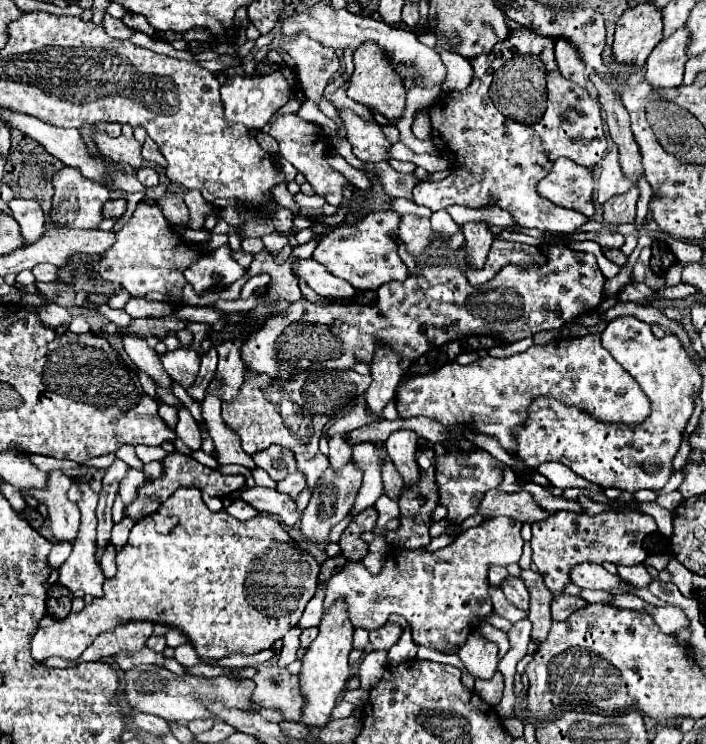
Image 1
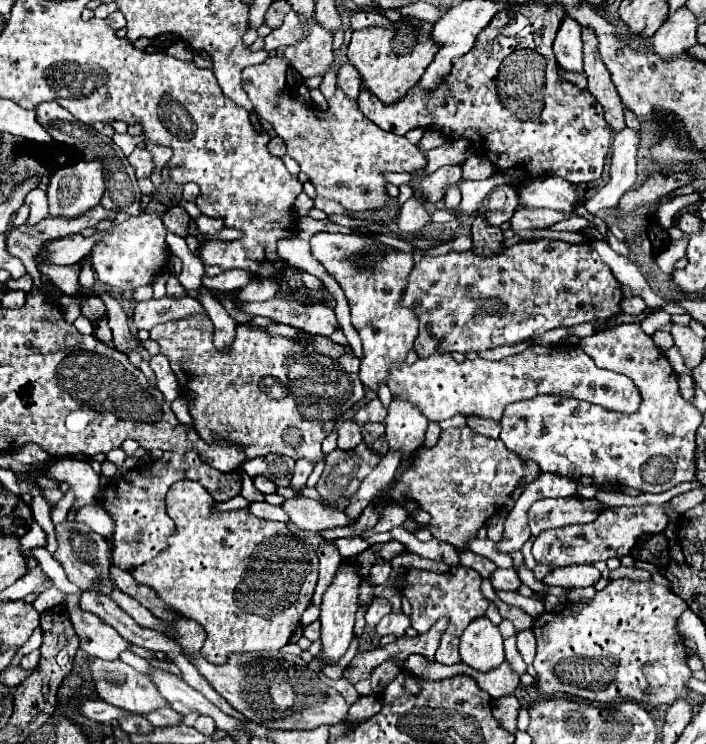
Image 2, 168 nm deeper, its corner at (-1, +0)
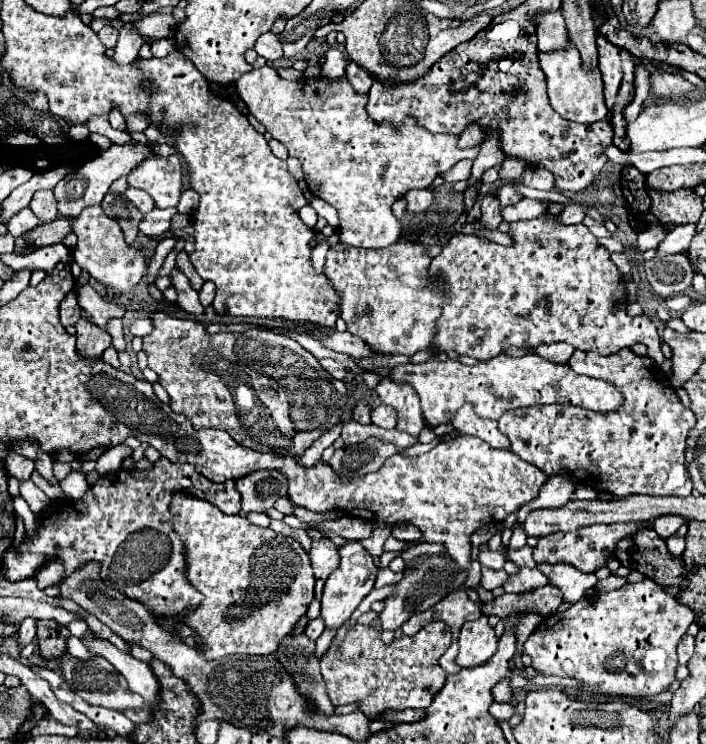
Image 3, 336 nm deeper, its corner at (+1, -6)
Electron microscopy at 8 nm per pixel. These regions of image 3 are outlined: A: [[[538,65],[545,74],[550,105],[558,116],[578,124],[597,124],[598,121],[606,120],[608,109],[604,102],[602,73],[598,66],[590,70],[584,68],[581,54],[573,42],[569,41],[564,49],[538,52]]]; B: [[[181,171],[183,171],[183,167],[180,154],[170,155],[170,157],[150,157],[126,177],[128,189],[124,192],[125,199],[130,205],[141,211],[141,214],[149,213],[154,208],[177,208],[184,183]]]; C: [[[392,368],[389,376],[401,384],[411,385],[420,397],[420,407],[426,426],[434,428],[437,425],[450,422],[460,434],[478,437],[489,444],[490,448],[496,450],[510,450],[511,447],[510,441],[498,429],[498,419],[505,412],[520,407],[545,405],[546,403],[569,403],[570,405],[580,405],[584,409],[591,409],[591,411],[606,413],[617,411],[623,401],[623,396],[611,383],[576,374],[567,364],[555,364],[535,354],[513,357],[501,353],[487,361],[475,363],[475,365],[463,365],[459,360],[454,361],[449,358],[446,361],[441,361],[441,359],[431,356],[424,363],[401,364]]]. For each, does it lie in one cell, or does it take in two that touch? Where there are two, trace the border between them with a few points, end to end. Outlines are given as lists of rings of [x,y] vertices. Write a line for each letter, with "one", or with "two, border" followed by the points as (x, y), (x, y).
A: one
B: two, border (128, 187), (131, 186), (144, 190), (152, 198), (155, 207)
C: two, border (497, 420), (481, 416), (467, 402), (450, 418), (450, 422)

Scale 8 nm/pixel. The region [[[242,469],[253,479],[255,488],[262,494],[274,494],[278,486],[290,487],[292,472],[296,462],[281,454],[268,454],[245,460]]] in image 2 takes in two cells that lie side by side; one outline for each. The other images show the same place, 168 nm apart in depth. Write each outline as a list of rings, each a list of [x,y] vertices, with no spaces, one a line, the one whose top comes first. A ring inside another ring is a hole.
[[[273,453],[245,460],[242,467],[251,479],[262,476],[270,479],[276,486],[290,487],[296,462],[292,458]]]
[[[262,476],[253,478],[252,481],[255,483],[255,488],[257,488],[258,491],[261,491],[262,494],[274,494],[276,493],[276,489],[278,489],[278,486],[274,485],[270,479]]]

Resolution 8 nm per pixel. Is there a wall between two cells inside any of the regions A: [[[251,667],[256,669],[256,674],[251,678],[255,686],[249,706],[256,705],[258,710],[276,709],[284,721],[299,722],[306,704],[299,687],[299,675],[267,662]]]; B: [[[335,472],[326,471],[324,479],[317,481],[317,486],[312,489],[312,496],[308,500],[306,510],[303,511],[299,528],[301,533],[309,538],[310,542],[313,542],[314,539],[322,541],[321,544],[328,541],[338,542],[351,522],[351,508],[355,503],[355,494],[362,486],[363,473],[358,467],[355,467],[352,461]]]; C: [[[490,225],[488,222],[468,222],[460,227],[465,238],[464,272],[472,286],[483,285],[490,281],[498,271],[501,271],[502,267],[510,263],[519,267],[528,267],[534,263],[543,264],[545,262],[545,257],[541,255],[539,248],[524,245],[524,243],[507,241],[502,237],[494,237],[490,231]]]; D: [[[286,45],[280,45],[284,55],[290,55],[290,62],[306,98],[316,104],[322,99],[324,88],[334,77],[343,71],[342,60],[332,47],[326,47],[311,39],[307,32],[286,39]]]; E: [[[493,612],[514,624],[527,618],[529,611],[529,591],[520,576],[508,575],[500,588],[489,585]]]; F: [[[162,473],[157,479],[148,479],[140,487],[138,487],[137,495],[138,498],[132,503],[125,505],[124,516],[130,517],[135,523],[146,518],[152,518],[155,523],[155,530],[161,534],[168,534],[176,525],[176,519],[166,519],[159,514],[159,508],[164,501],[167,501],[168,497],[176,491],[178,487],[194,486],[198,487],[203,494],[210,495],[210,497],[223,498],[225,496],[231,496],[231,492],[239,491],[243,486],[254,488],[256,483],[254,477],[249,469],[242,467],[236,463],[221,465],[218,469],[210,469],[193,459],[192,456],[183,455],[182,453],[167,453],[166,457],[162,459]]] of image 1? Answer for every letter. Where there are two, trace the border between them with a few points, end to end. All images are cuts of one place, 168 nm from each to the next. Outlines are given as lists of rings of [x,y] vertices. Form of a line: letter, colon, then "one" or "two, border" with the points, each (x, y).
A: one
B: two, border (350, 512), (329, 531), (328, 540)
C: two, border (495, 237), (489, 246), (485, 261), (479, 268), (475, 268), (469, 263), (465, 265)
D: one
E: two, border (499, 588), (511, 604), (526, 611)
F: two, border (215, 470), (223, 474), (241, 474), (245, 479), (245, 485)

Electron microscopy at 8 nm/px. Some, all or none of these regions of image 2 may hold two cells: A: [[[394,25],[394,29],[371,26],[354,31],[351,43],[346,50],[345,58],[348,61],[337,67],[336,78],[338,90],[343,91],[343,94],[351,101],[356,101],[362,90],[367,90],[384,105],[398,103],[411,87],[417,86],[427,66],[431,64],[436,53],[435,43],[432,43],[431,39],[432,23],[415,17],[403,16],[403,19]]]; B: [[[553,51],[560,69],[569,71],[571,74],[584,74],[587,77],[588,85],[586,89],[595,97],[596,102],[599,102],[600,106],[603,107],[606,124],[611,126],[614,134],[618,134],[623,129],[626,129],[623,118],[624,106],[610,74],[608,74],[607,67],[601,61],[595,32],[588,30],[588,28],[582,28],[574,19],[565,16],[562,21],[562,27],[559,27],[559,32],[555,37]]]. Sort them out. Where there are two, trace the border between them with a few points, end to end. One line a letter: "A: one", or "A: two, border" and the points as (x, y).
A: two, border (347, 62), (358, 73), (362, 89)
B: two, border (582, 28), (582, 69), (584, 73)

